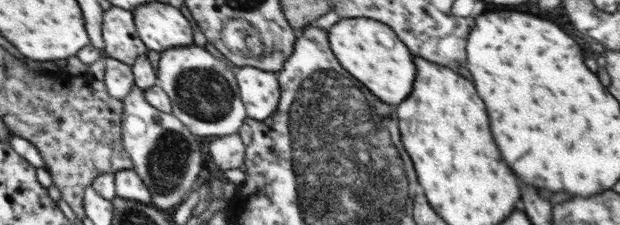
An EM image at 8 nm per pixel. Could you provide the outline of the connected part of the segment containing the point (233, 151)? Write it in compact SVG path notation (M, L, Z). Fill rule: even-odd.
M238 133L216 138L209 144L209 154L220 170L234 170L245 164L245 146Z

